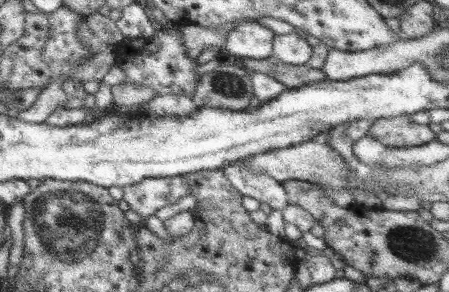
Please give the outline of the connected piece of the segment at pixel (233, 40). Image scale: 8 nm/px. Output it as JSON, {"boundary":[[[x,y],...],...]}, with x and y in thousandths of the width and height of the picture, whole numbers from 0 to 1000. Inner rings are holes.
{"boundary":[[[575,72],[535,79],[510,116],[501,178],[526,195],[595,202],[608,188],[610,113]]]}

